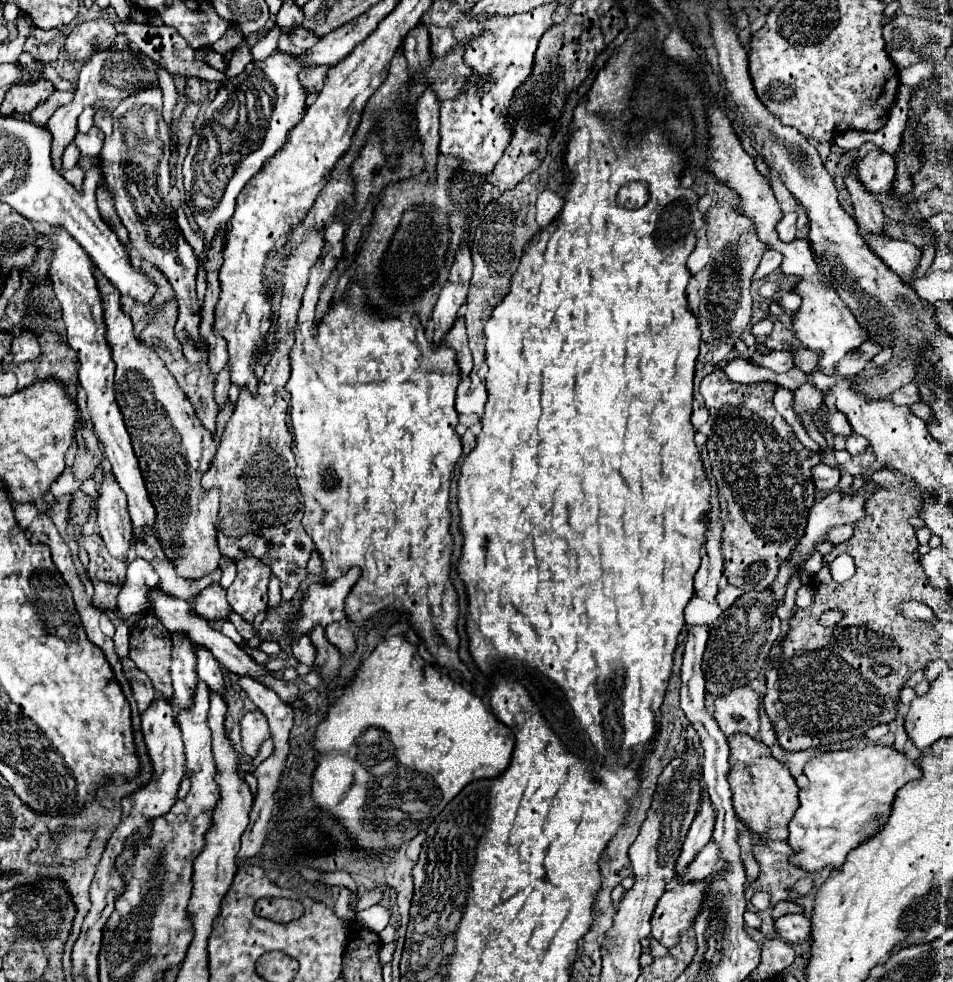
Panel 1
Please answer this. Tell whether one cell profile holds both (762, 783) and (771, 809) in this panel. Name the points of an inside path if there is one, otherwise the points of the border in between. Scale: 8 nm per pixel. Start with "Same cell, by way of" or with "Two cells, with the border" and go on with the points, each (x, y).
Same cell, by way of (766, 796)

